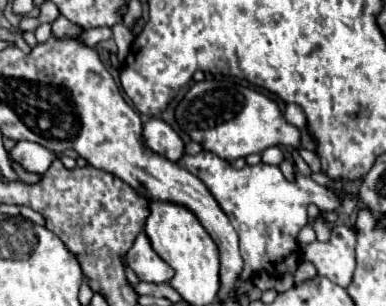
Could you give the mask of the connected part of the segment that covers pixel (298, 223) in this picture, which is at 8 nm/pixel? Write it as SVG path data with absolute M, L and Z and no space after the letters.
M201 151L197 155L185 155L179 161L181 167L185 167L189 173L197 175L213 193L213 197L217 199L217 203L221 205L221 209L225 211L225 215L231 219L231 225L235 227L237 235L239 235L239 247L241 247L241 255L245 261L245 269L241 279L249 281L253 279L255 273L265 271L273 277L281 277L283 273L295 273L297 265L299 265L299 243L297 243L297 235L299 231L307 225L307 207L311 203L315 203L319 207L319 211L337 211L341 207L341 197L339 193L333 193L331 189L315 183L311 179L311 169L307 165L307 179L295 179L287 181L281 173L279 167L271 167L265 163L259 165L245 165L243 169L233 169L229 161L223 161L221 157L217 157L211 151Z

